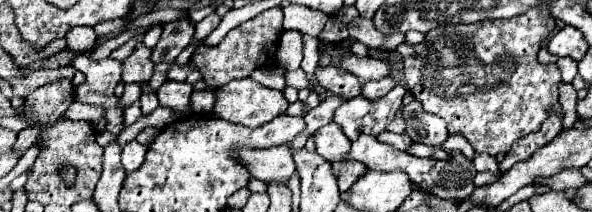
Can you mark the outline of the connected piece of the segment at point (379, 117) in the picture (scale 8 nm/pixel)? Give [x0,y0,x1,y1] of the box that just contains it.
[333,86,405,140]

